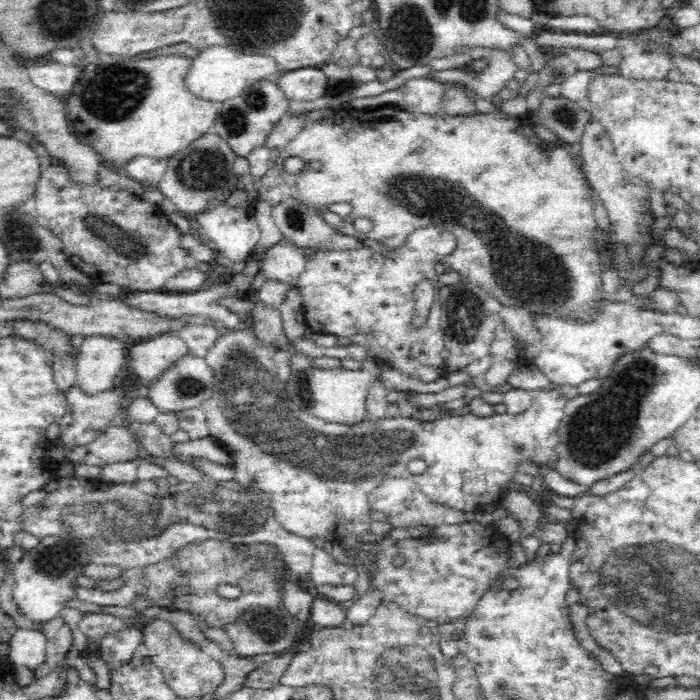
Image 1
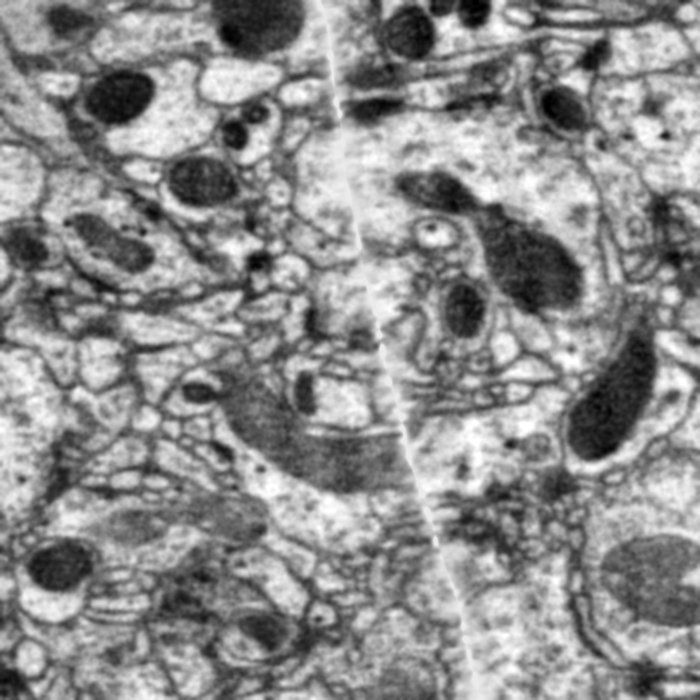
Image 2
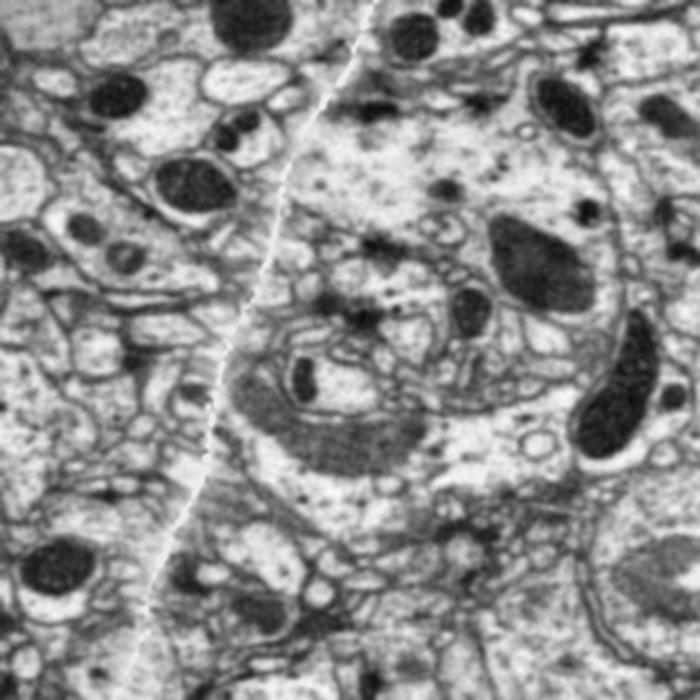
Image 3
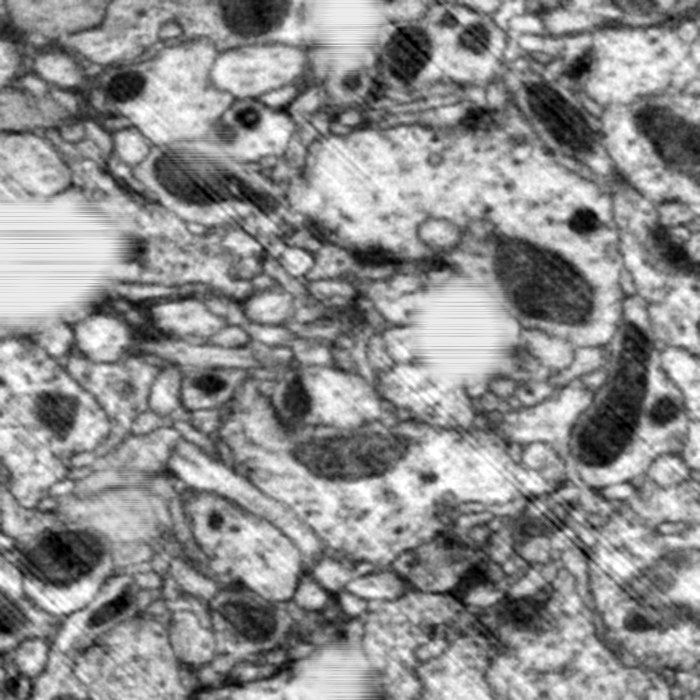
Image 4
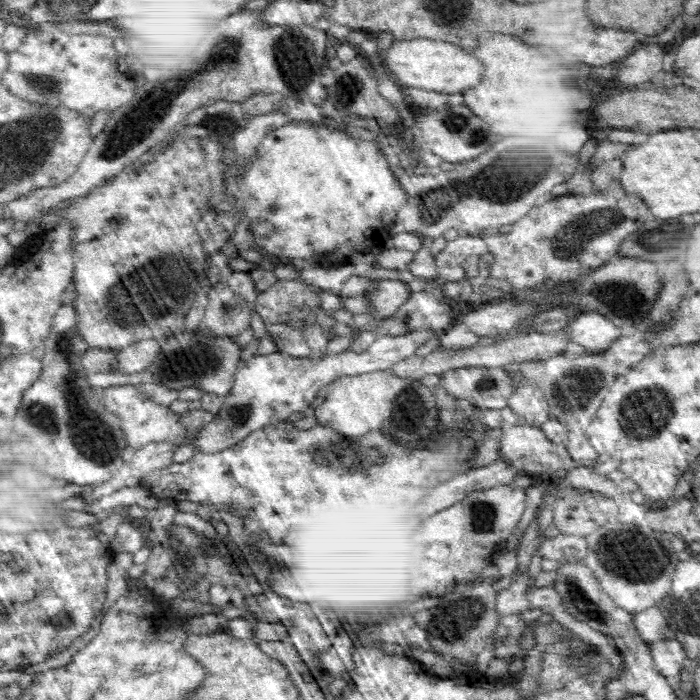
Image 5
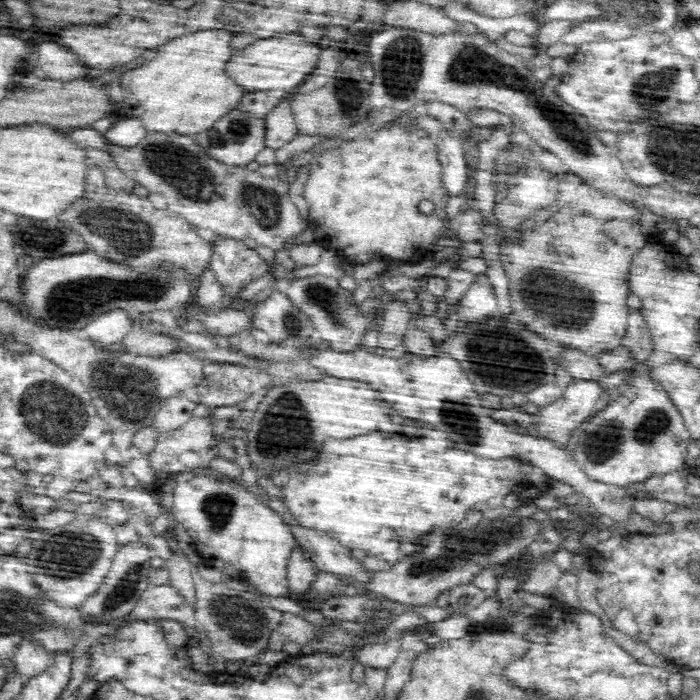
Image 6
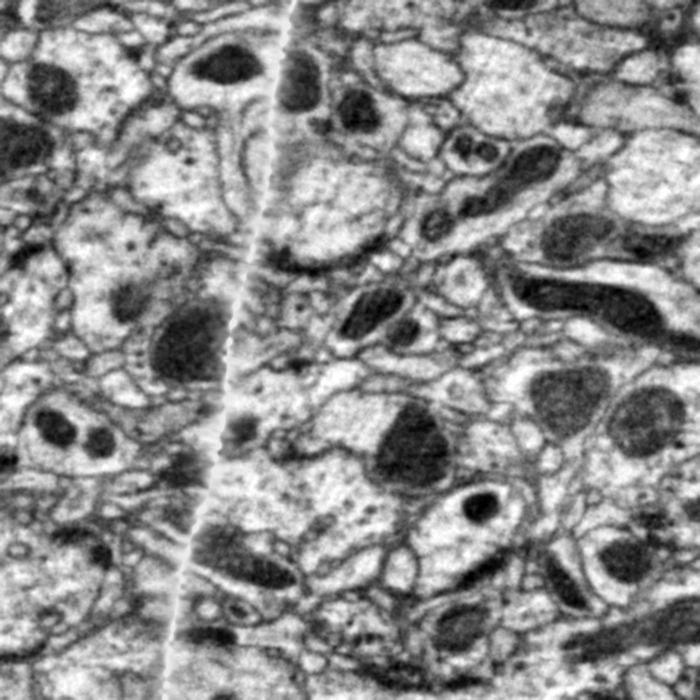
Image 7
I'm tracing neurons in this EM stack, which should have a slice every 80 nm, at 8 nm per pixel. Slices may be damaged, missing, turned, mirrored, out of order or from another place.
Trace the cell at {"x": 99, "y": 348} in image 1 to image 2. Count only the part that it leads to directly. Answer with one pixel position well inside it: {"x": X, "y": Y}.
{"x": 103, "y": 361}

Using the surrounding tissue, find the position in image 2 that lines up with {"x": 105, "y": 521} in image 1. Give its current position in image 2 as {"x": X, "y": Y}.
{"x": 107, "y": 528}

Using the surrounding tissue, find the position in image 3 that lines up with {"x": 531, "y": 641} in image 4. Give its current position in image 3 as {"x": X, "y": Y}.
{"x": 535, "y": 632}

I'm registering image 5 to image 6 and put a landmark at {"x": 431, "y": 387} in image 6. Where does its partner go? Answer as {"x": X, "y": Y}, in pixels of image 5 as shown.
{"x": 268, "y": 387}

